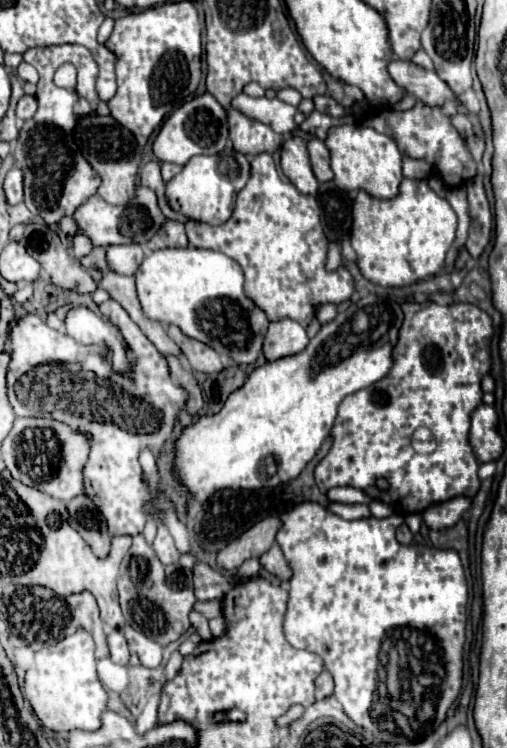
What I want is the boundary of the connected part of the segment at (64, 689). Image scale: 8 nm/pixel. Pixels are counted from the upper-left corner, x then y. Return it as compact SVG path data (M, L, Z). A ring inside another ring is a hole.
M78 628L72 636L66 636L54 646L46 646L36 652L34 666L26 672L24 698L28 698L44 728L52 732L92 732L102 726L100 716L108 710L108 694L96 674L94 650L96 646L92 634L84 628Z

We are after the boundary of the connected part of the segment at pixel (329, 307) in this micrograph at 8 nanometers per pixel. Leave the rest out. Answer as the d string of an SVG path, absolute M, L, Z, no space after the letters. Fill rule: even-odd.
M331 303L320 307L316 314L316 318L321 325L327 324L337 316L337 307Z

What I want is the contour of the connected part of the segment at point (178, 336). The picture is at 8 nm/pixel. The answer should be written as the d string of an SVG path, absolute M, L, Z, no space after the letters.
M168 326L168 336L178 344L178 348L184 352L184 356L188 358L190 366L196 372L214 374L214 372L222 372L224 370L224 364L222 364L220 356L210 346L184 336L178 326Z

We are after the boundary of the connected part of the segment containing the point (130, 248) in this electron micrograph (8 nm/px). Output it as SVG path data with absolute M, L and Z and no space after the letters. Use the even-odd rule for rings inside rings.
M126 244L126 246L108 246L106 252L108 266L116 270L118 274L134 274L142 260L144 260L144 248L140 244Z

